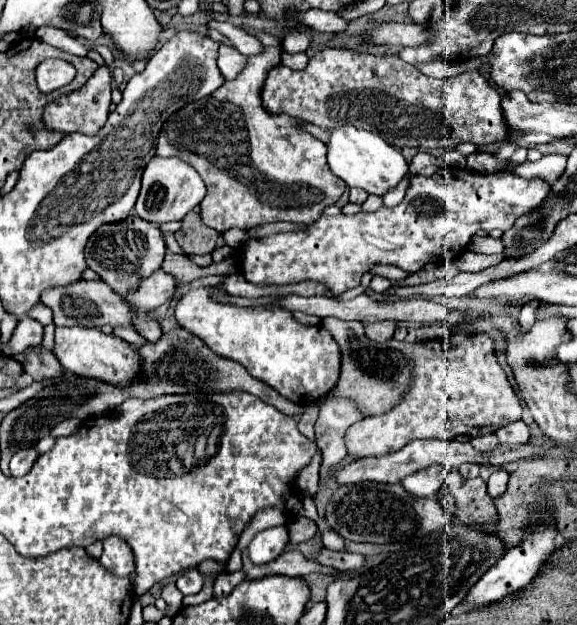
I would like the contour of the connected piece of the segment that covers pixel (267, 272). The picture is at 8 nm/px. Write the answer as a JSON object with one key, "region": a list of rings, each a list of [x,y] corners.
{"region":[[[453,170],[443,176],[443,172],[435,172],[433,176],[409,176],[409,186],[405,198],[395,208],[381,206],[373,214],[353,214],[353,216],[321,216],[307,232],[281,232],[265,238],[251,238],[241,248],[241,274],[251,284],[259,286],[285,286],[297,284],[303,280],[315,280],[325,284],[335,296],[343,294],[349,288],[359,286],[361,276],[371,270],[375,264],[393,264],[409,274],[419,272],[423,266],[435,262],[451,262],[457,260],[463,248],[471,242],[477,230],[491,232],[493,228],[509,230],[515,220],[535,208],[551,194],[551,184],[543,178],[521,178],[513,172],[495,172],[495,174],[477,174],[471,170],[461,170],[455,174]]]}

